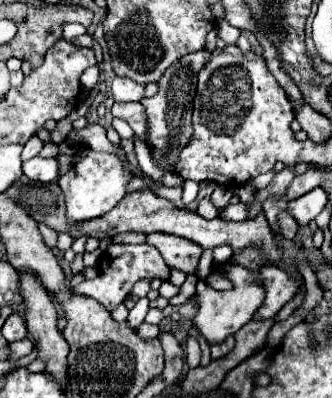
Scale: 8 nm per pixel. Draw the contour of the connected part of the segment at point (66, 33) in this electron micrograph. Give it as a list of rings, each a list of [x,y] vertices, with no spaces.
[[[65,24],[63,28],[63,40],[67,40],[69,44],[73,44],[73,40],[81,34],[87,34],[87,30],[81,24]]]

